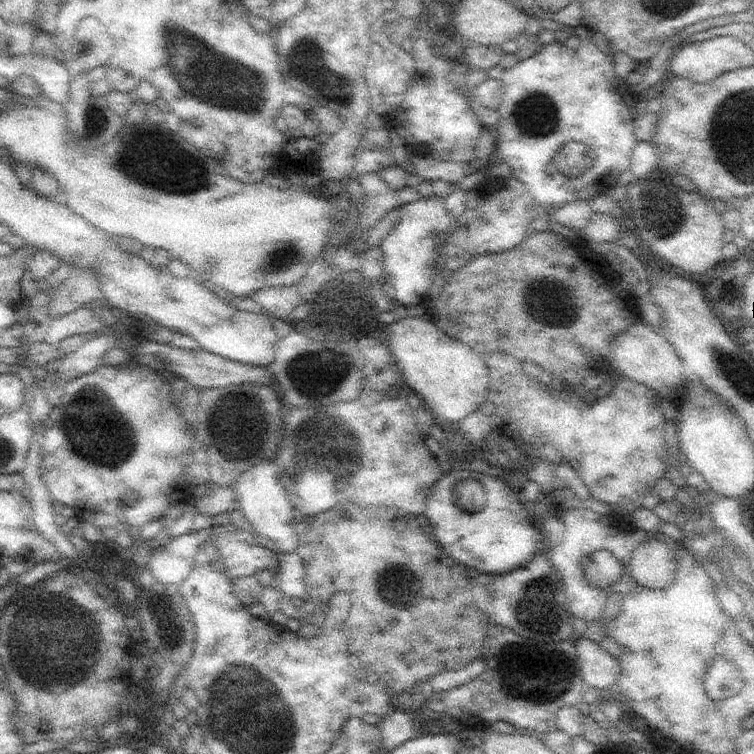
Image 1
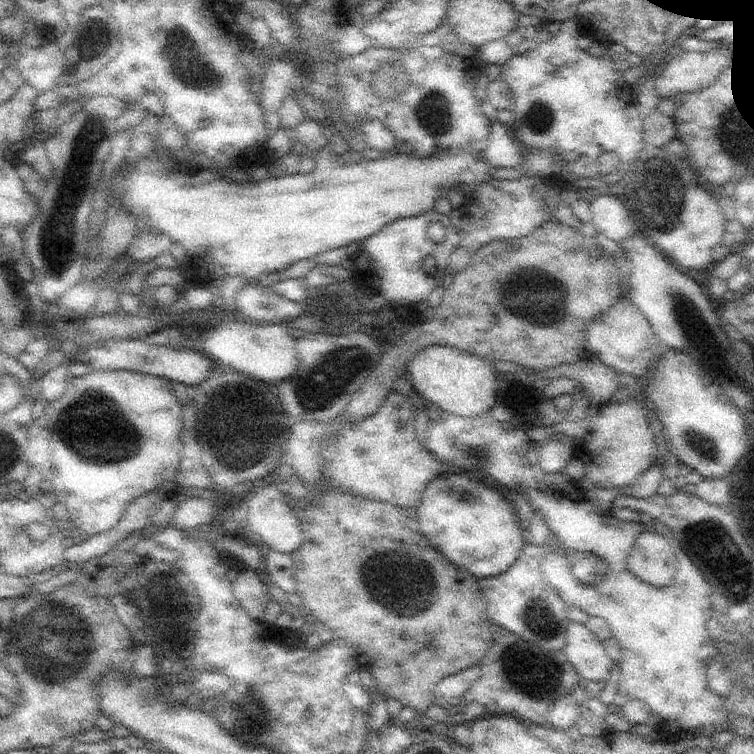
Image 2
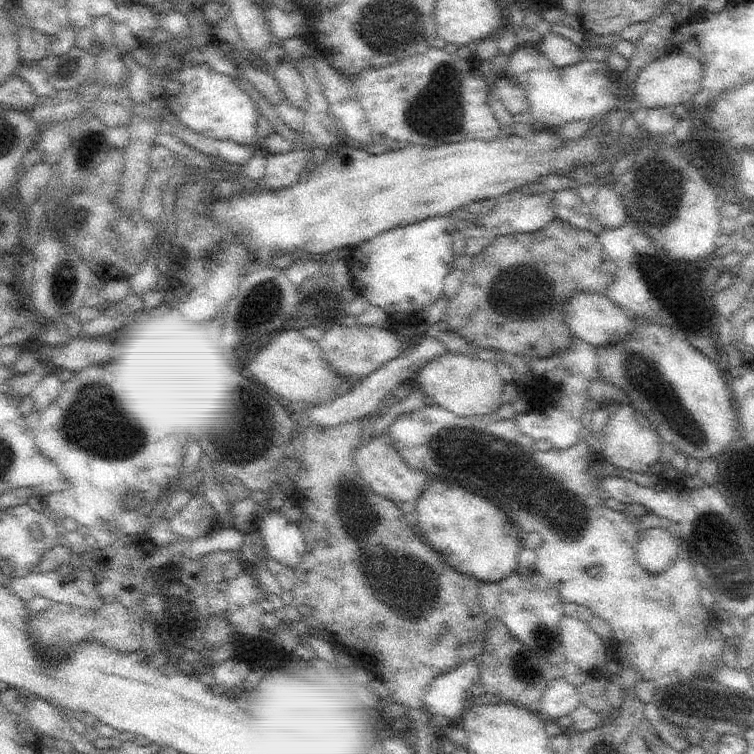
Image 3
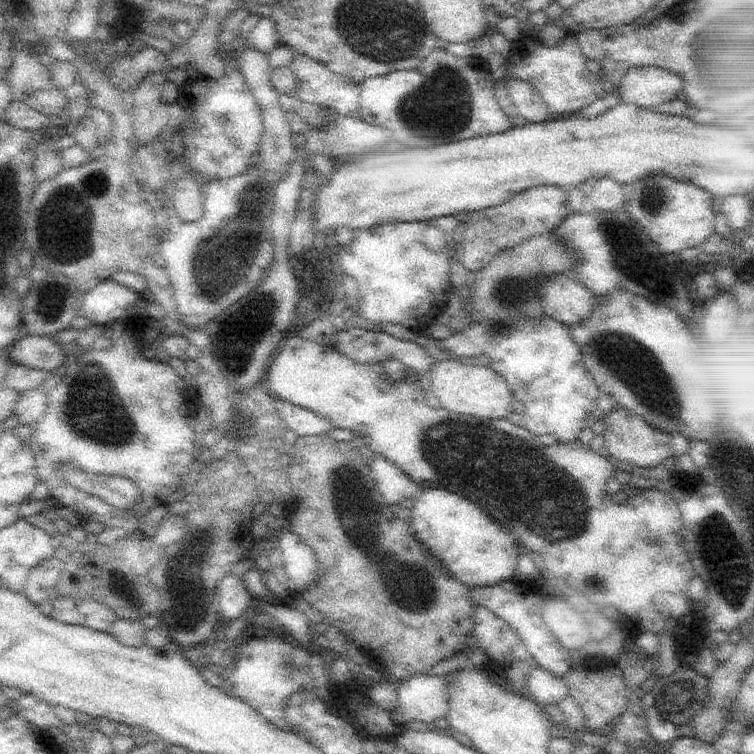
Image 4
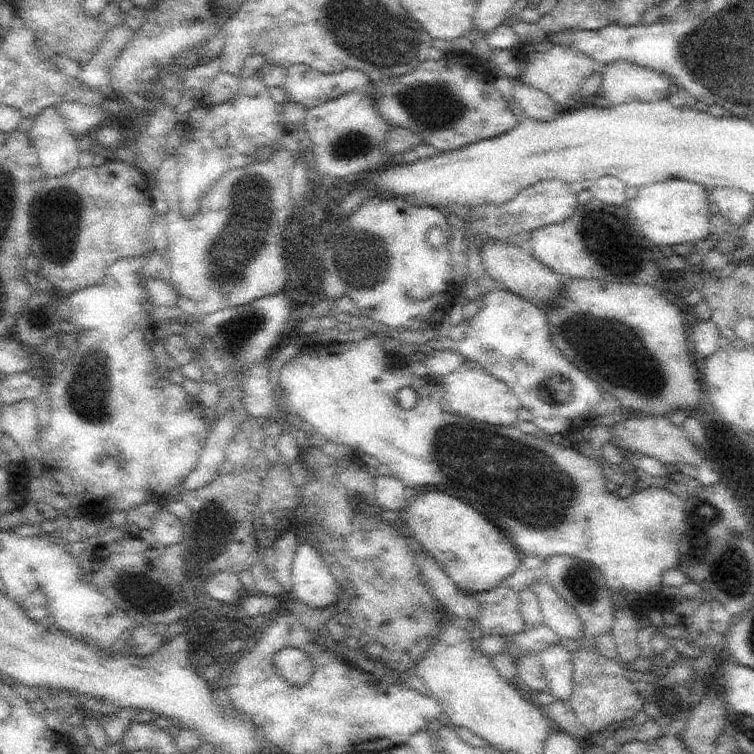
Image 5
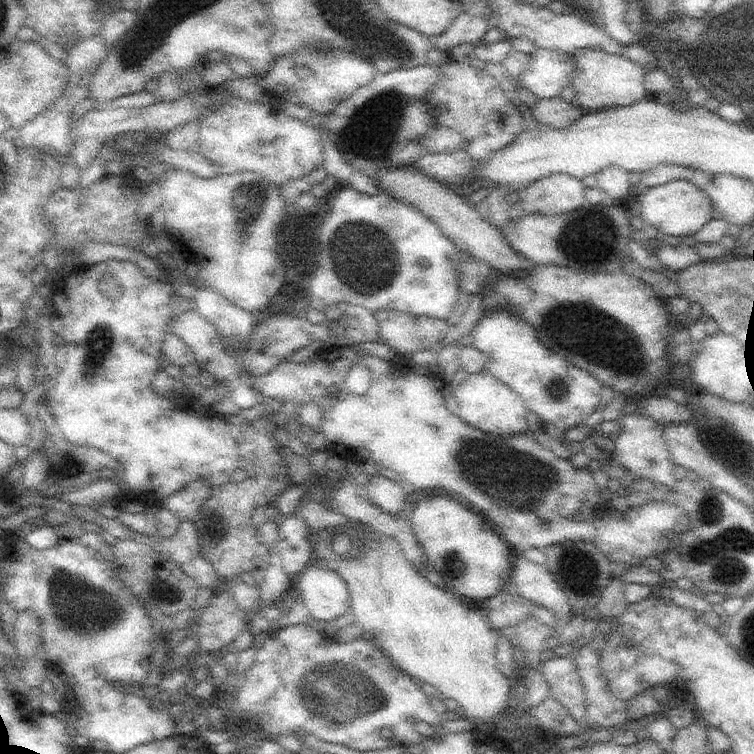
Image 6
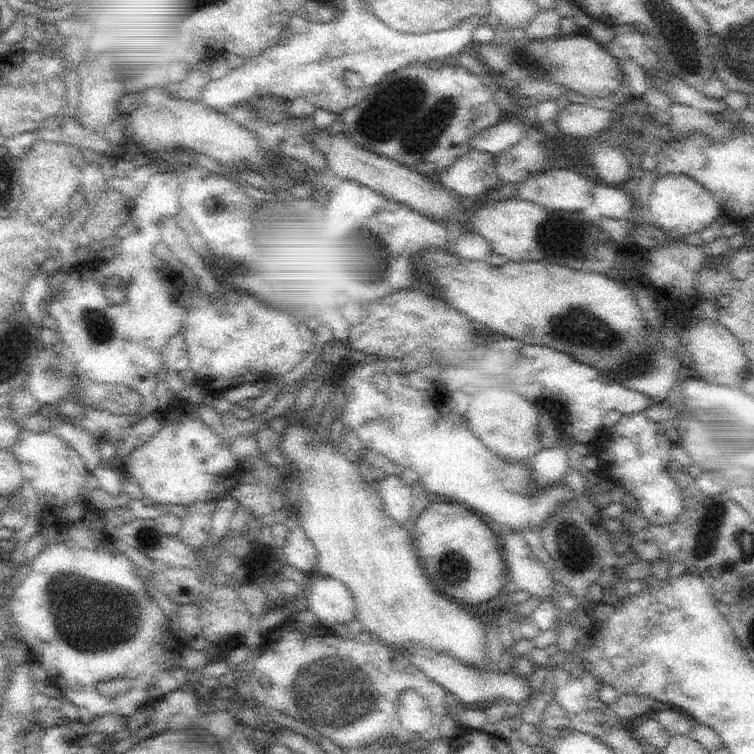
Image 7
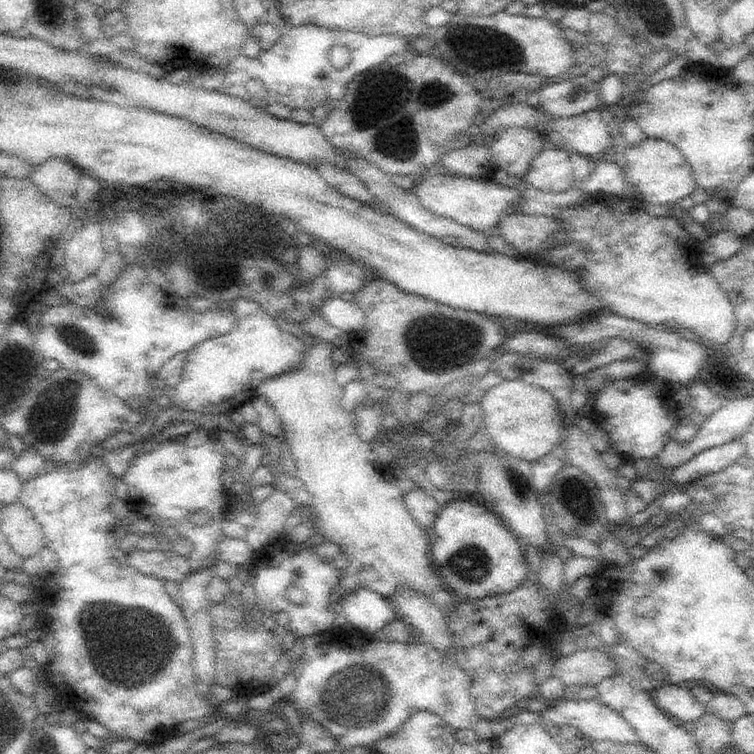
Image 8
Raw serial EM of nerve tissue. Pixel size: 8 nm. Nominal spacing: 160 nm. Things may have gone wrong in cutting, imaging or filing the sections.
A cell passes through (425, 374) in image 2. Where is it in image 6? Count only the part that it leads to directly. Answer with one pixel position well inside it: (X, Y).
(485, 403)

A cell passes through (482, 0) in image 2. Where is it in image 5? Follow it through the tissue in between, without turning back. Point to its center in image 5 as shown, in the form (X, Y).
(445, 6)

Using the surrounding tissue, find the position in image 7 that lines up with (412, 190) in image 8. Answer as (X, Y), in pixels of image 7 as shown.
(431, 195)

